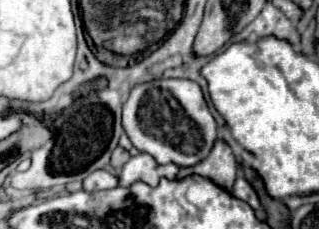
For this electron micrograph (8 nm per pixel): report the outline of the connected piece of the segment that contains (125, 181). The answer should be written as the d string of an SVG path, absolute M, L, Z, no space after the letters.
M139 153L123 165L123 169L117 177L119 177L121 187L133 185L135 181L143 181L147 185L157 185L161 177L175 179L177 171L179 171L177 165L159 165L149 153Z

